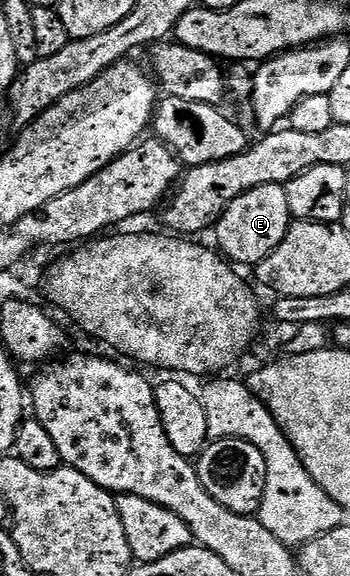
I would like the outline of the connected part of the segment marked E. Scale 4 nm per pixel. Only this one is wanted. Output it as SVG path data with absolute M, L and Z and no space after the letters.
M262 185L258 189L250 189L242 197L235 199L220 216L215 224L214 232L216 231L216 239L220 242L221 248L219 247L219 250L233 264L249 263L249 265L255 265L263 261L284 240L292 222L293 217L290 213L290 205L286 201L284 187L281 185Z

